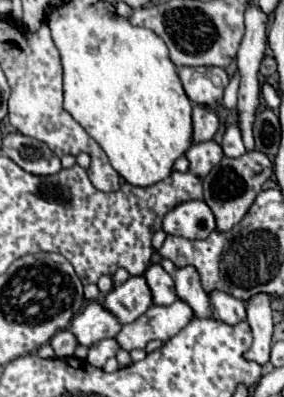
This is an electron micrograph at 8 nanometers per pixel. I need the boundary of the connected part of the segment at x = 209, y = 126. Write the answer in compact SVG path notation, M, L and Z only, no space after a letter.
M193 105L193 141L207 141L213 139L219 127L219 117L213 109L203 105Z

